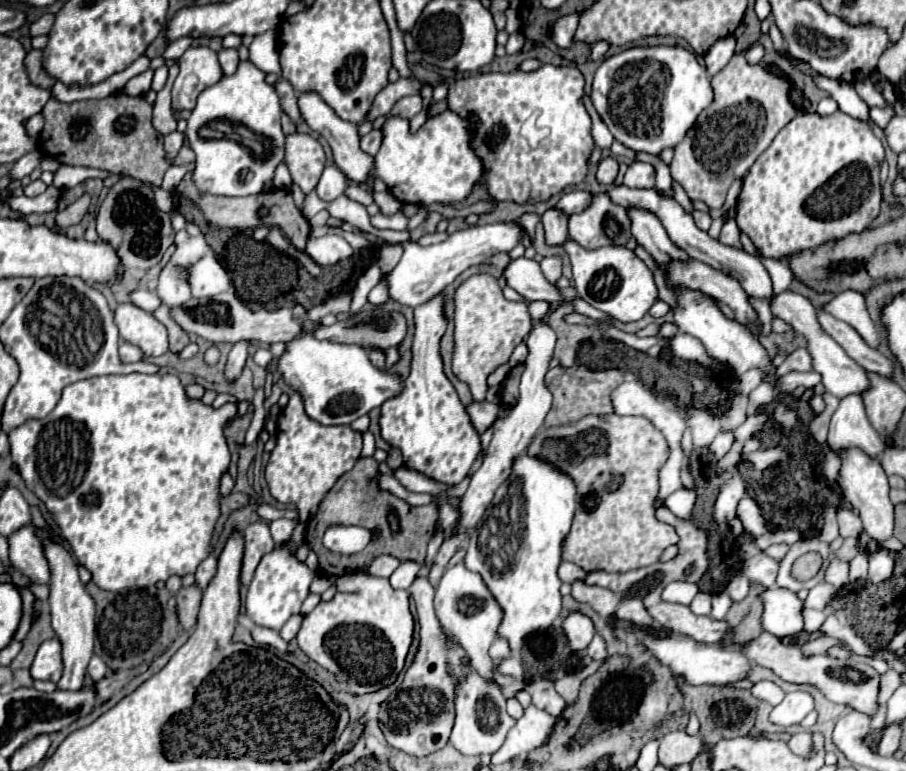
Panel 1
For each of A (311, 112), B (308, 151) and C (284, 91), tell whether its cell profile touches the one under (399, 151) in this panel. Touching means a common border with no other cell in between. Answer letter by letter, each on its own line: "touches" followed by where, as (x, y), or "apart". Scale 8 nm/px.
A: touches (374, 165)
B: apart
C: apart

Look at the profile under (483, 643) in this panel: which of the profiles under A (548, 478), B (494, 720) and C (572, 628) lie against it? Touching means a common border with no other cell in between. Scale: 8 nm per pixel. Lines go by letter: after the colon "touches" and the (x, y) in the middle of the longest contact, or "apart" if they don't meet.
A: touches (493, 596)
B: touches (477, 671)
C: apart

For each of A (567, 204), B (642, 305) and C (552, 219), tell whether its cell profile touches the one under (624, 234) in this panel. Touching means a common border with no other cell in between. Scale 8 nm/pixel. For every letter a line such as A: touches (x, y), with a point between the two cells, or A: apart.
A: touches (584, 208)
B: touches (593, 248)
C: touches (566, 227)

